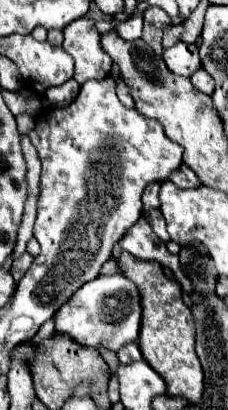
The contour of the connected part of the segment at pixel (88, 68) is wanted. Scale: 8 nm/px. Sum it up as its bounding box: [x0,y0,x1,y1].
[63,18,111,84]

